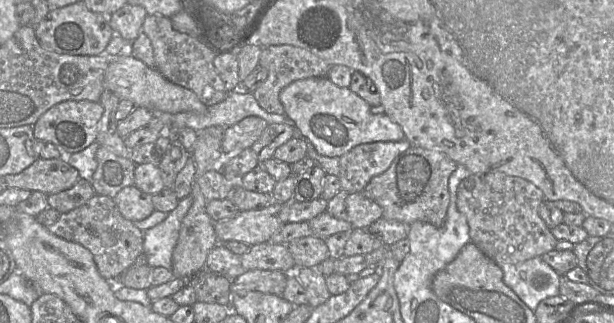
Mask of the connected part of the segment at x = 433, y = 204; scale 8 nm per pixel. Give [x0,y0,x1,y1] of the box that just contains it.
[363,145,457,228]

